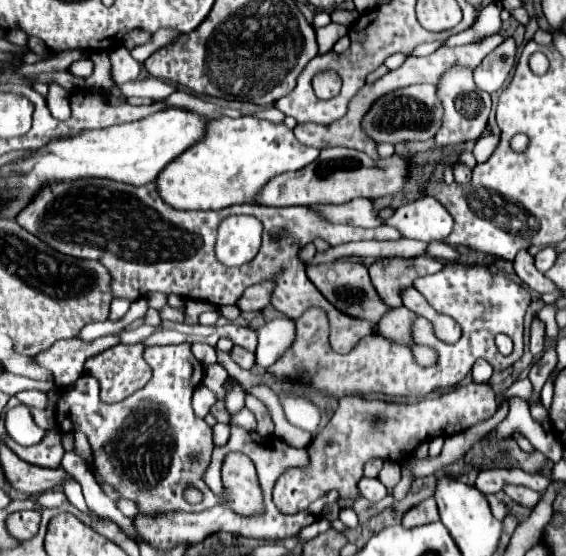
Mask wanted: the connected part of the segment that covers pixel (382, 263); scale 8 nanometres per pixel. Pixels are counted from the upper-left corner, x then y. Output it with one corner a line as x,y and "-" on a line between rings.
391,257
391,259
379,259
369,267
369,277
371,283
389,307
401,307
401,295
399,291
403,287
411,287
417,277
437,273
441,271
443,263
433,257
413,257
413,259
403,259
403,257

